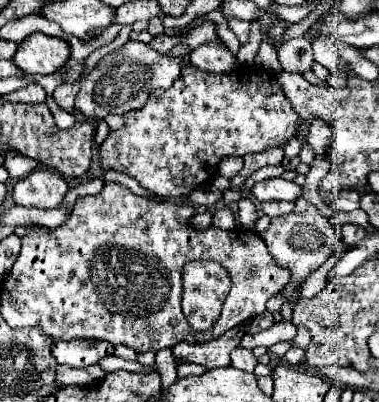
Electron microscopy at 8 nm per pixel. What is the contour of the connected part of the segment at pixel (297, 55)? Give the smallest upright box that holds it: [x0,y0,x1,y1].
[279,36,313,74]

